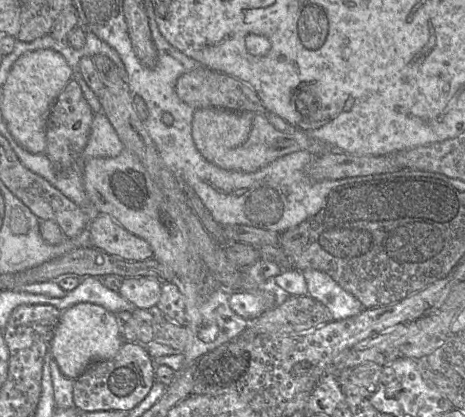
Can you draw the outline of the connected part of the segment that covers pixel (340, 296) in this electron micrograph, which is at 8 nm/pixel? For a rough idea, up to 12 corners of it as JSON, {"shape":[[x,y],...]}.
{"shape":[[304,270],[308,295],[341,321],[364,310],[328,274]]}

